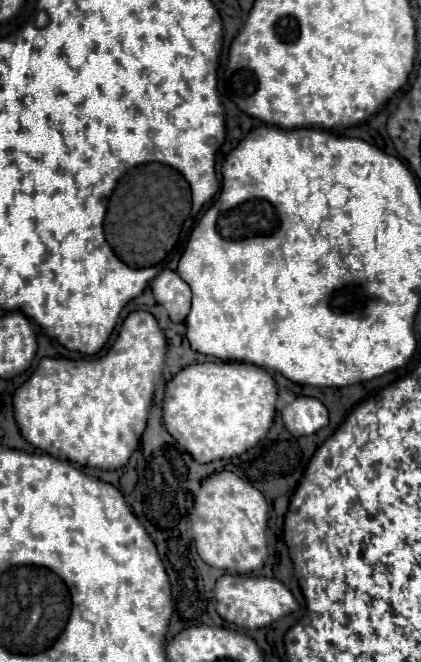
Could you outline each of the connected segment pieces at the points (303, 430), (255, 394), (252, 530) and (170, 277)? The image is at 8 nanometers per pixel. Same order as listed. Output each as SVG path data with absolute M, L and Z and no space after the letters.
M298 396L282 410L282 420L292 436L310 436L328 426L328 410L316 398Z
M190 364L166 384L162 422L181 449L198 464L208 464L212 460L240 456L266 438L274 422L276 398L274 378L254 364Z
M218 472L202 480L190 522L196 550L208 566L236 574L250 574L264 566L268 556L268 504L248 480L236 476L234 472Z
M164 270L152 280L152 294L158 304L162 304L172 322L184 322L190 312L192 292L188 284L174 272Z

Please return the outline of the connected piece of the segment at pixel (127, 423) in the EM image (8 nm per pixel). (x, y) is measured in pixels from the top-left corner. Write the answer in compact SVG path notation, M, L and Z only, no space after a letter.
M132 312L112 344L112 348L96 360L64 360L64 358L42 358L36 372L14 392L14 416L22 438L56 456L88 468L118 470L126 466L132 452L136 450L140 436L146 428L148 410L152 404L154 388L162 378L166 358L166 336L160 330L156 318L150 312Z

